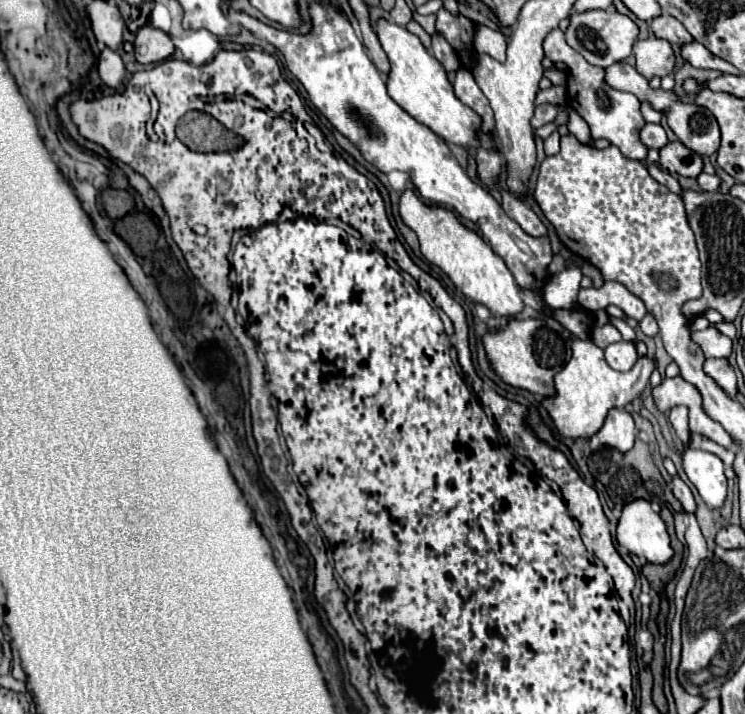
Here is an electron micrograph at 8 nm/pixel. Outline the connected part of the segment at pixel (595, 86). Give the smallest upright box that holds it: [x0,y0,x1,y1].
[543,27,647,161]

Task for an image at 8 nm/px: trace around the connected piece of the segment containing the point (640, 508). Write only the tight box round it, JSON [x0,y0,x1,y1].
[617,499,673,565]

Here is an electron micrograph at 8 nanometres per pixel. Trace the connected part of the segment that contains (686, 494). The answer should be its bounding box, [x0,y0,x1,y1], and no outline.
[673,477,697,513]

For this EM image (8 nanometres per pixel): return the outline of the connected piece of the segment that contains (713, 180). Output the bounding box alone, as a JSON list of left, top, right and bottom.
[697,173,721,191]

